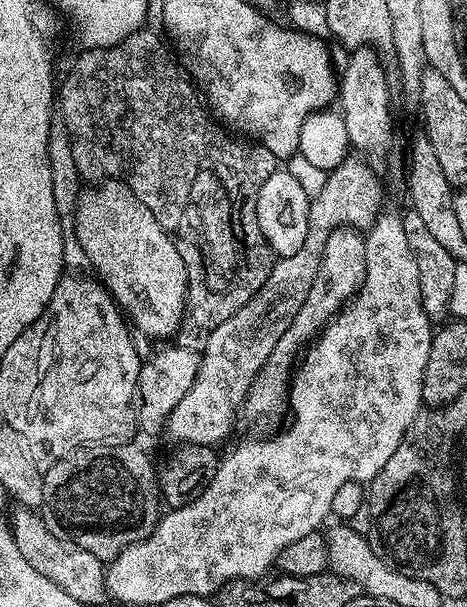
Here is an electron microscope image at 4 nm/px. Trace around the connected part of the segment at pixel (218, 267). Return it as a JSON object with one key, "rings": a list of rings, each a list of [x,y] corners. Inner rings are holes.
{"rings":[[[143,29],[132,32],[131,35],[124,37],[122,41],[111,47],[91,47],[83,50],[82,56],[71,65],[66,80],[63,83],[61,80],[60,94],[57,96],[56,103],[60,111],[62,107],[60,119],[65,123],[67,133],[70,134],[72,157],[75,159],[75,167],[79,176],[102,175],[103,180],[121,179],[126,182],[134,190],[136,197],[140,197],[140,201],[144,201],[144,205],[148,205],[148,209],[152,209],[156,221],[160,221],[160,225],[166,230],[167,235],[174,240],[176,249],[184,261],[184,269],[188,273],[186,315],[182,318],[182,325],[178,329],[176,343],[177,346],[198,351],[220,324],[228,321],[228,317],[232,317],[232,313],[236,313],[236,309],[240,309],[262,288],[264,281],[268,281],[270,270],[274,268],[276,256],[265,239],[264,233],[261,232],[260,222],[257,221],[257,195],[268,177],[279,170],[280,161],[275,155],[268,153],[268,149],[264,149],[261,145],[251,145],[249,142],[235,137],[225,126],[215,122],[203,96],[196,90],[189,74],[180,66],[179,60],[172,54],[171,48],[164,42],[163,36],[159,35],[149,29]]]}

